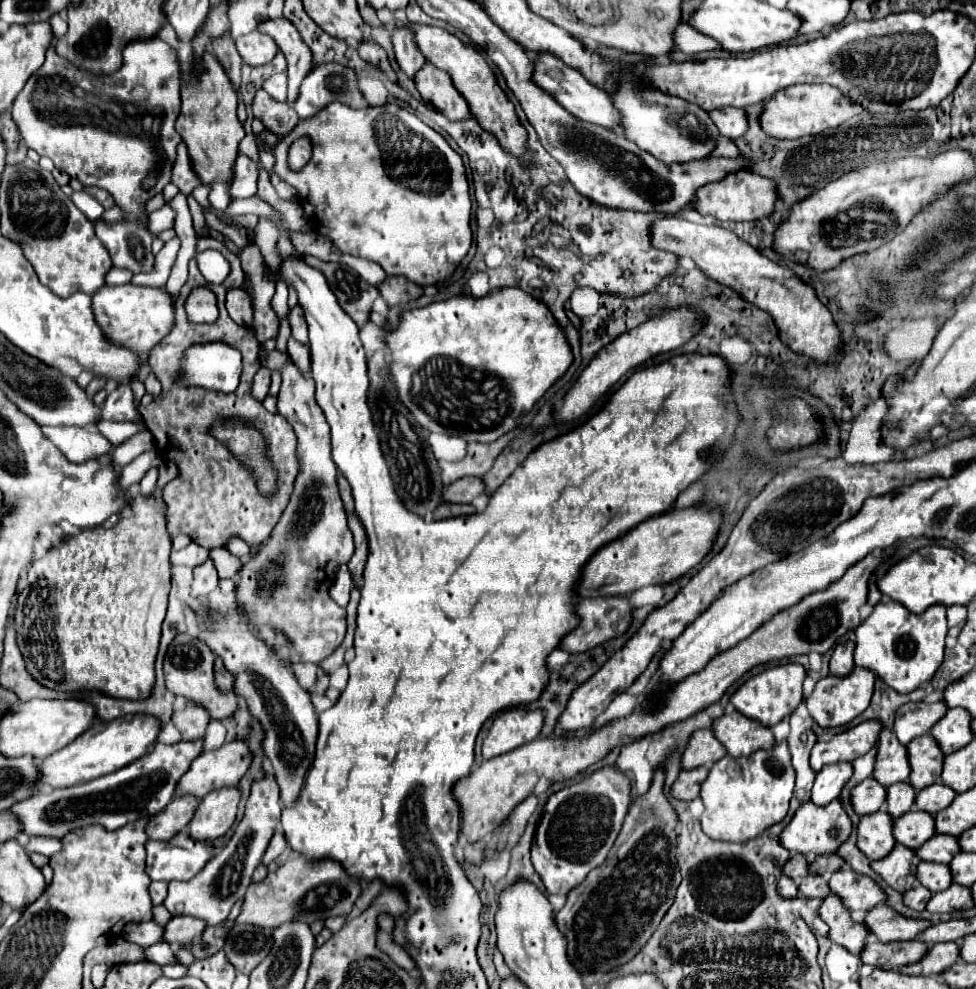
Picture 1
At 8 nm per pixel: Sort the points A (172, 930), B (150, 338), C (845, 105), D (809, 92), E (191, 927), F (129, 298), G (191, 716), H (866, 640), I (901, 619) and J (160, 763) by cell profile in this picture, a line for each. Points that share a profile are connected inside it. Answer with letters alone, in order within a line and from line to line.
A E
B F
C D
G
H I
J

